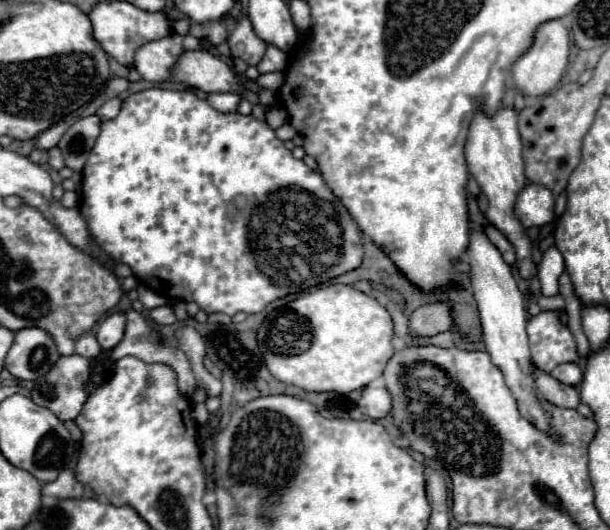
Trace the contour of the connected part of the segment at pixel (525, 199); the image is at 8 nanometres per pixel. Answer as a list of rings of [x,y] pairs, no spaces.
[[[527,184],[515,200],[513,214],[525,228],[539,228],[555,218],[553,206],[555,200],[545,186]]]

